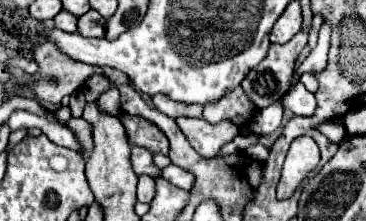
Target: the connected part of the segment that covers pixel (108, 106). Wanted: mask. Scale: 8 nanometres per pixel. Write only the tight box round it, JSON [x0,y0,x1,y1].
[98,88,120,114]

